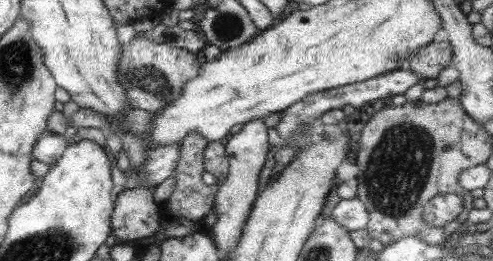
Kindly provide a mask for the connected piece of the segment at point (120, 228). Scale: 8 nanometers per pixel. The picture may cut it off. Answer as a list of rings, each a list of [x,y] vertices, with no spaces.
[[[137,185],[137,187],[116,191],[114,210],[111,216],[112,235],[117,243],[133,242],[151,237],[159,229],[162,219],[160,207],[153,200],[155,186]]]

